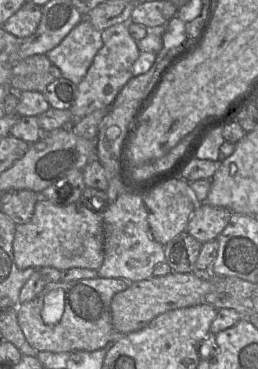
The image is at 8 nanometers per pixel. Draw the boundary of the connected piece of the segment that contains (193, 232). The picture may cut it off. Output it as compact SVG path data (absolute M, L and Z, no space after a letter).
M198 203L186 231L201 244L215 240L227 226L231 215L232 212L225 207Z

